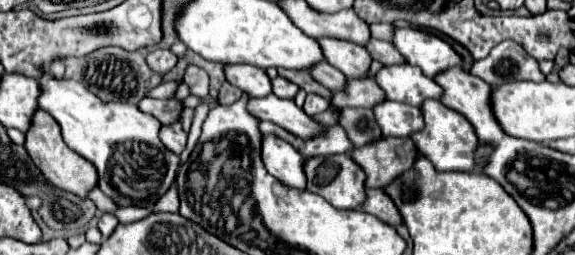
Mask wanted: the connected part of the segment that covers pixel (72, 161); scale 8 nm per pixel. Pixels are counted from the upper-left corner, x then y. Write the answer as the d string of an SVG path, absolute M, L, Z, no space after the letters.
M38 108L38 112L32 118L32 126L26 132L26 142L24 148L28 150L28 156L32 158L32 162L36 162L36 166L40 168L40 172L44 174L46 180L50 180L54 186L78 194L80 198L86 198L88 190L92 190L98 184L98 174L92 168L92 164L86 158L80 158L80 154L76 154L74 150L70 150L60 134L60 126L58 122L44 110Z

